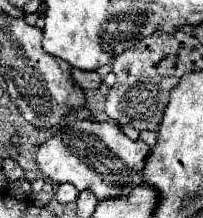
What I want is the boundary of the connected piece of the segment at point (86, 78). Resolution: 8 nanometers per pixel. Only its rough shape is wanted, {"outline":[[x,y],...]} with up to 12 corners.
{"outline":[[72,70],[74,82],[82,90],[100,88],[100,74]]}

